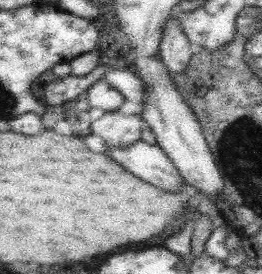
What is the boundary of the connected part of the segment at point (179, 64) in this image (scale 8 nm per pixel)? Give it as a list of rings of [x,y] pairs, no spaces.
[[[169,17],[164,23],[160,45],[158,45],[158,58],[164,68],[170,74],[184,71],[194,51],[186,35],[182,33],[178,19]]]

